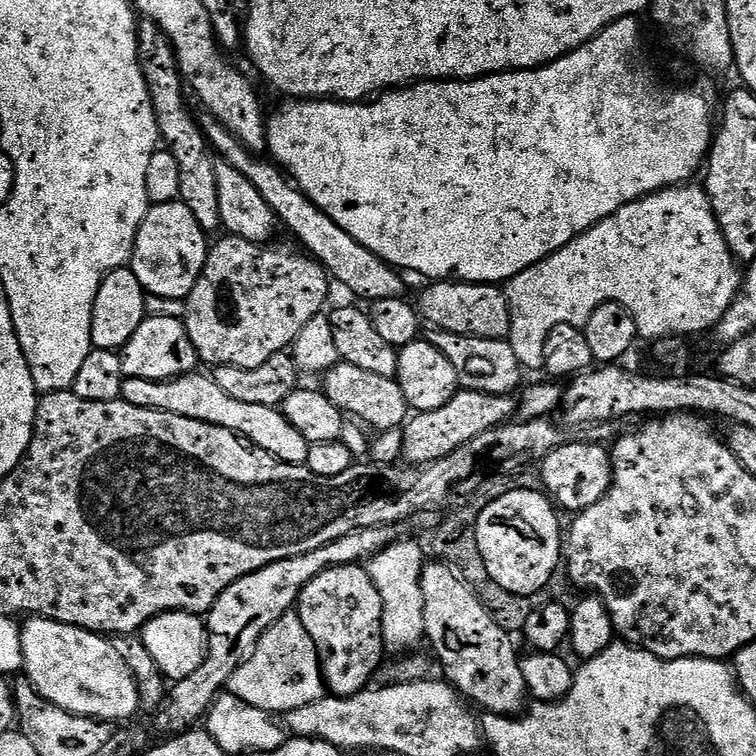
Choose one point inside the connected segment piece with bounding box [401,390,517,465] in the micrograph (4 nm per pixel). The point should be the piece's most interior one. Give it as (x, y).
(428, 436)

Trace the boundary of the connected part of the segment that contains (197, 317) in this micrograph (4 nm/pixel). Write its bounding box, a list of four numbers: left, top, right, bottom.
[182,234,330,370]

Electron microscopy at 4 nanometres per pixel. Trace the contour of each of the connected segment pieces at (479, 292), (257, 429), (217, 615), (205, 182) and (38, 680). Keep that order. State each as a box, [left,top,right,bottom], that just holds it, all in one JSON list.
[[418,280,510,340],[120,374,308,464],[155,524,398,734],[136,18,221,234],[20,616,141,722]]

